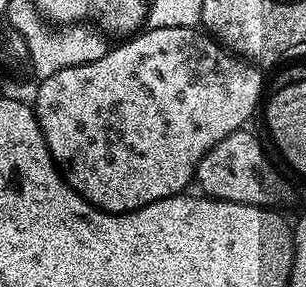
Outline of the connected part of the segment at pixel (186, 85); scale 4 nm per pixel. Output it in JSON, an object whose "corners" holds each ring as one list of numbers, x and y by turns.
{"corners":[[148,27,141,30,139,33,133,34,131,37,125,38,123,41,113,46,105,55,98,57,98,61,90,61,86,65,74,65,70,69,58,69,58,73,54,73,50,77,39,80,38,86,40,88,36,91,36,103,34,102,34,110,36,112,36,120,42,129,42,133,46,137,46,145,52,154,52,160,56,162,56,167,59,169,64,180,80,194,87,203,93,203,97,209,101,211,109,211,112,215,121,215,127,211,137,211,146,205,150,205,154,201,162,201,171,195,179,195,189,190,188,182,191,184,196,178,196,170,202,161,202,157,206,157,206,153,210,153,210,149,214,149,214,145,218,145,218,141,222,141,222,137,230,137,230,133,241,130,245,126,244,123,256,111,256,106,260,103,260,94,264,91,264,75,265,72,261,68,243,60,239,55,225,49,217,40,213,39,211,35,205,33,203,30,194,27,183,27,182,29,158,29,157,27]]}

